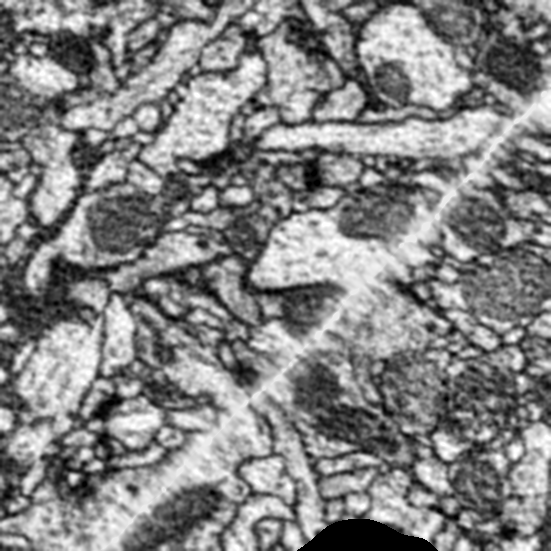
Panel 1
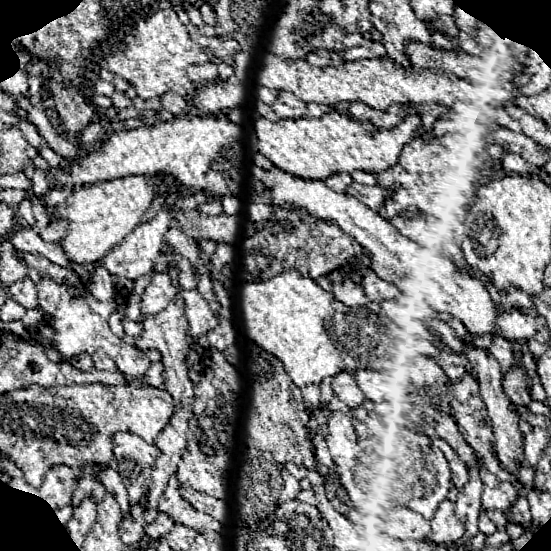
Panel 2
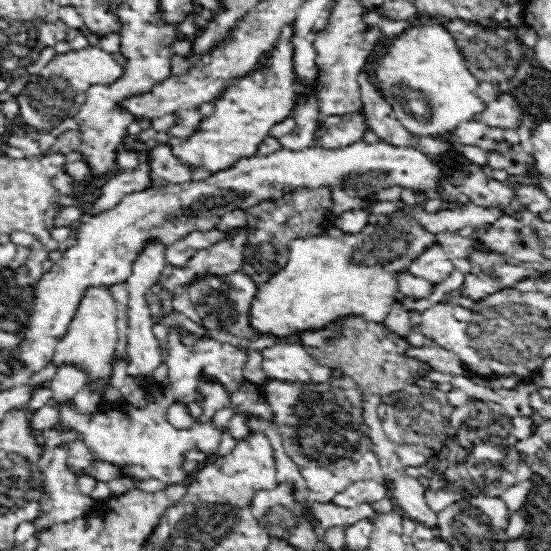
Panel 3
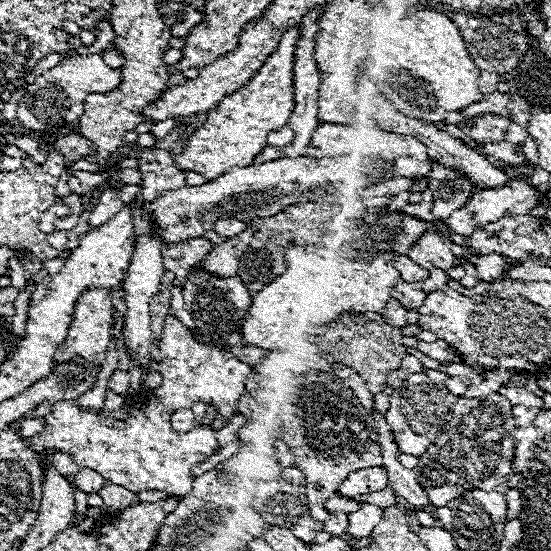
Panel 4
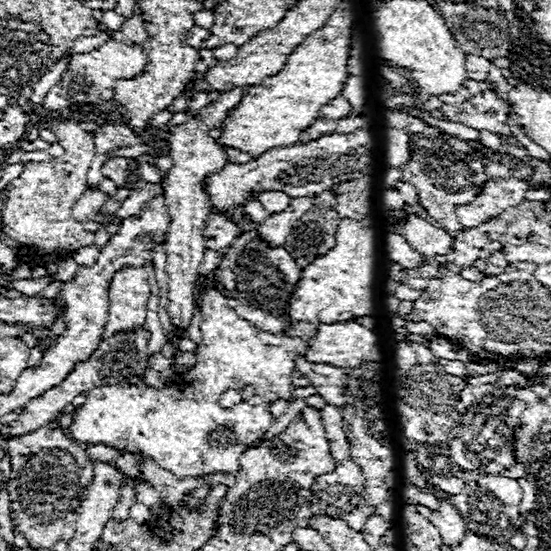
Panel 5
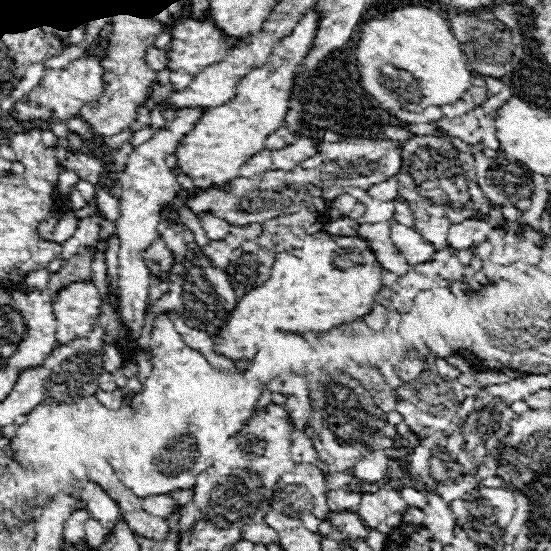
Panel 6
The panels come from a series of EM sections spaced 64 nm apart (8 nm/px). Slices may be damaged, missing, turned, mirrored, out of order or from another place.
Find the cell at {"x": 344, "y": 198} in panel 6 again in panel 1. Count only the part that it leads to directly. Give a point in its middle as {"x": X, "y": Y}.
{"x": 322, "y": 197}

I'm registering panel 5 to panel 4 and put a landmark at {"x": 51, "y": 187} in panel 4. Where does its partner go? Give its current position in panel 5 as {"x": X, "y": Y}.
{"x": 81, "y": 175}

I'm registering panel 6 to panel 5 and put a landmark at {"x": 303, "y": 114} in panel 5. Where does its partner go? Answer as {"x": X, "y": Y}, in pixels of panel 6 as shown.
{"x": 246, "y": 146}

